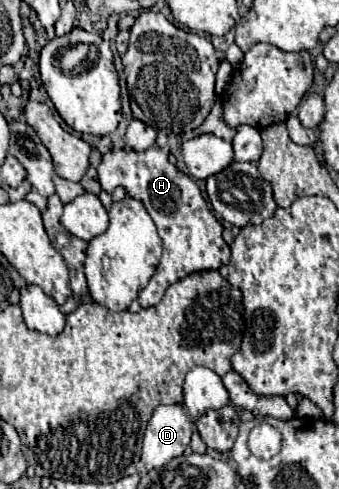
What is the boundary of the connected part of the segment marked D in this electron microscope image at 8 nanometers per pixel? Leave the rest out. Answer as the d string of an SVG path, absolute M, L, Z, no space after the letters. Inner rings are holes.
M179 404L157 406L149 418L141 446L145 468L151 472L181 456L189 446L191 432L191 422Z

